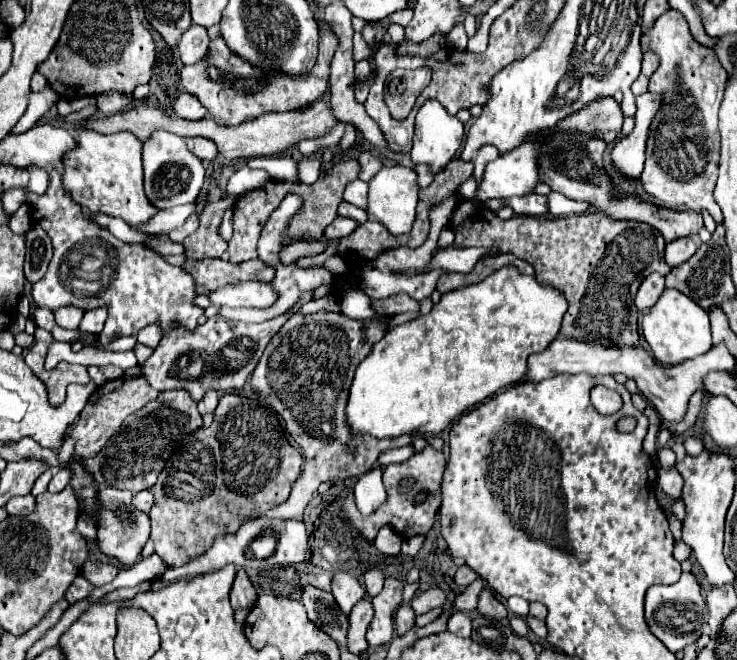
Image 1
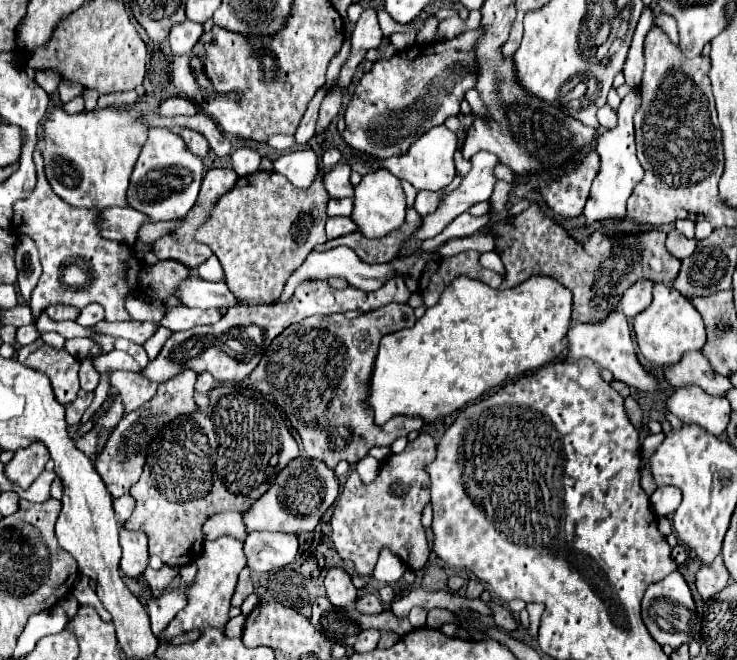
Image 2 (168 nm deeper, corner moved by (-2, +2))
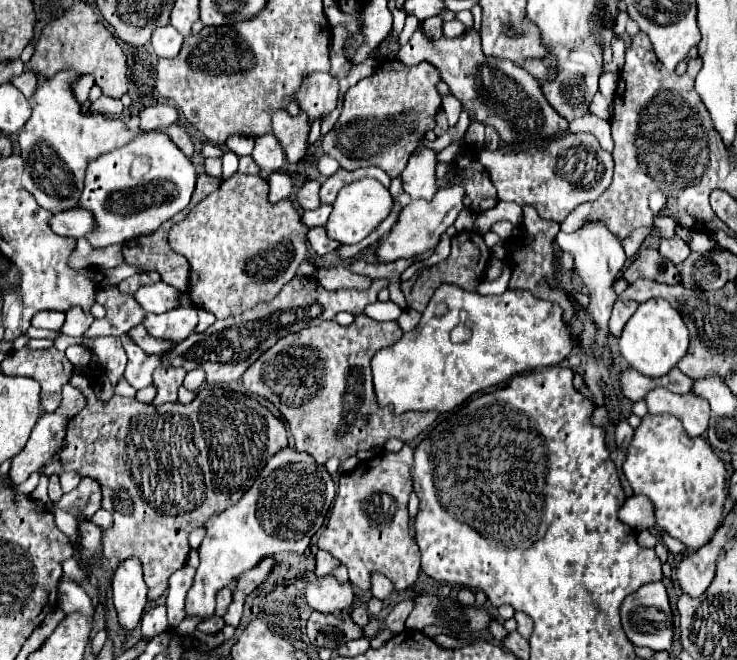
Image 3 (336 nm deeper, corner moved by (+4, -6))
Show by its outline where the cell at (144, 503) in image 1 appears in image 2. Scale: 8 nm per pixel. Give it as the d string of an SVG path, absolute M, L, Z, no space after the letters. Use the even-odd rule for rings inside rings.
M127 493L127 495L113 501L113 509L115 509L119 521L127 521L131 517L131 513L135 511L135 499Z

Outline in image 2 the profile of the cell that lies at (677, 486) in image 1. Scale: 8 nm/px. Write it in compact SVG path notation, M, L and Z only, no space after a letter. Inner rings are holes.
M673 485L657 487L657 491L651 495L651 507L659 517L671 515L679 507L679 501L681 501L681 491Z

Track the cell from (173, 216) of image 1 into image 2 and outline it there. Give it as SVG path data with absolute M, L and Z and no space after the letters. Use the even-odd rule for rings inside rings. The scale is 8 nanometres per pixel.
M109 207L101 211L103 235L111 241L135 245L139 229L149 223L149 217L133 207Z

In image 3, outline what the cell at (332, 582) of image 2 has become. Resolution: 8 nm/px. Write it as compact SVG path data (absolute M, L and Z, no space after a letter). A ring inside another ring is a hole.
M333 575L319 577L305 589L307 605L321 613L341 613L353 603L351 583L339 583Z

